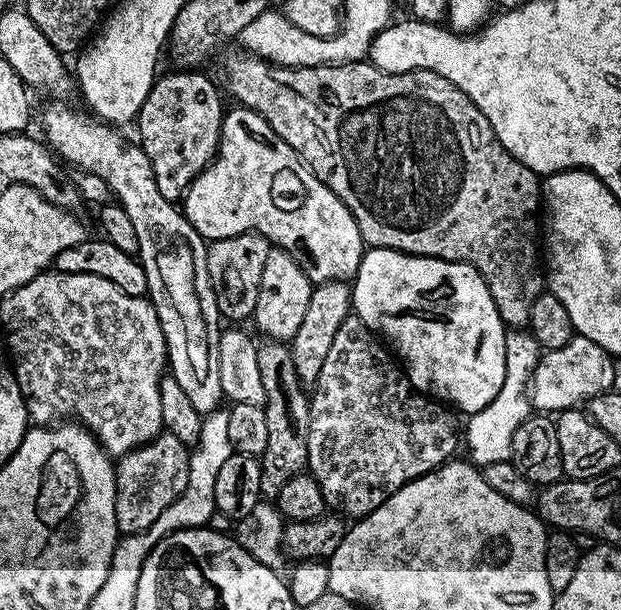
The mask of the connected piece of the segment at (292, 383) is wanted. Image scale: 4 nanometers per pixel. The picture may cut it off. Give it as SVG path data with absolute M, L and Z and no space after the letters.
M263 341L256 346L257 369L261 369L261 385L265 385L265 403L262 406L269 428L265 453L261 457L261 489L267 497L278 497L285 481L304 474L309 453L309 421L311 401L308 392L293 369L290 346L283 341Z

